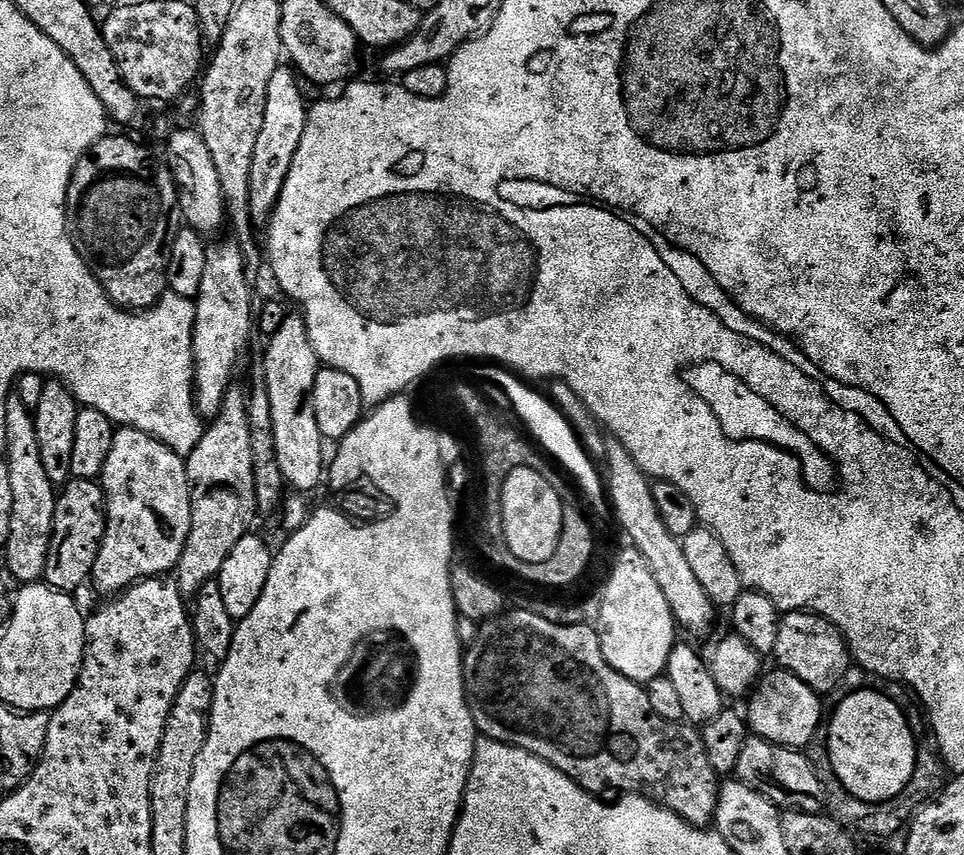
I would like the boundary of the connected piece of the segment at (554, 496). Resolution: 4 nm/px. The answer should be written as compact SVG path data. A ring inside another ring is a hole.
M520 467L514 468L509 471L508 477L504 479L504 484L501 487L501 502L502 502L502 515L505 522L505 536L510 551L513 552L514 558L518 558L522 563L528 564L545 564L550 558L554 558L554 550L558 550L558 542L560 541L560 535L564 533L564 509L566 507L565 501L562 499L562 493L557 488L556 484L551 484L538 470Z

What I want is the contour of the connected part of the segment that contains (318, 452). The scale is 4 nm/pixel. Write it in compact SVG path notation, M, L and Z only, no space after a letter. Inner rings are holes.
M288 314L279 330L268 340L266 377L269 387L271 417L274 422L275 449L278 466L284 475L285 485L300 494L309 494L326 476L324 435L318 430L314 418L314 378L318 378L322 365L310 342L308 327L303 315Z

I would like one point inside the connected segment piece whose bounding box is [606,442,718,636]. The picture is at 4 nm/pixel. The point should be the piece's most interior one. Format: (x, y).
(630, 491)

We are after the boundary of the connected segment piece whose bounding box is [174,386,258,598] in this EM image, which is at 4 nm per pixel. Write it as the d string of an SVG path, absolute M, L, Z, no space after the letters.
M239 386L229 388L219 416L205 427L198 446L186 456L188 481L192 484L192 525L186 538L186 546L182 550L182 558L174 569L176 585L180 587L180 594L185 598L199 596L202 586L213 583L219 577L222 562L230 558L230 550L234 550L234 546L238 546L238 542L242 542L242 538L253 531L252 523L258 520L247 408L245 389L240 389Z

